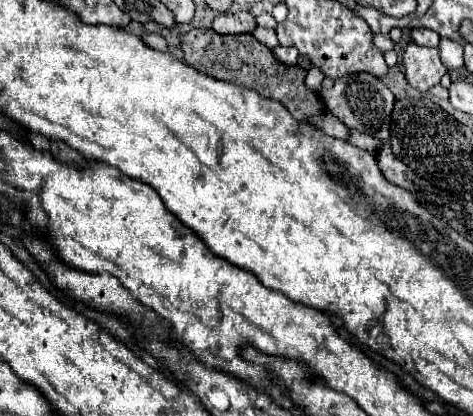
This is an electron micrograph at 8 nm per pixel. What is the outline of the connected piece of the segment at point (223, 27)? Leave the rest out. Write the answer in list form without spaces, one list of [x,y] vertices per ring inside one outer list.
[[[235,12],[217,16],[212,22],[212,29],[217,34],[243,34],[255,30],[255,18],[249,12]]]

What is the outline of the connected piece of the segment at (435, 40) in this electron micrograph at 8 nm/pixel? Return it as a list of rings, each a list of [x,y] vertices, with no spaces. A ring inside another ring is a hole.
[[[413,28],[411,38],[415,44],[421,44],[421,46],[437,46],[439,44],[439,34],[429,28]]]

